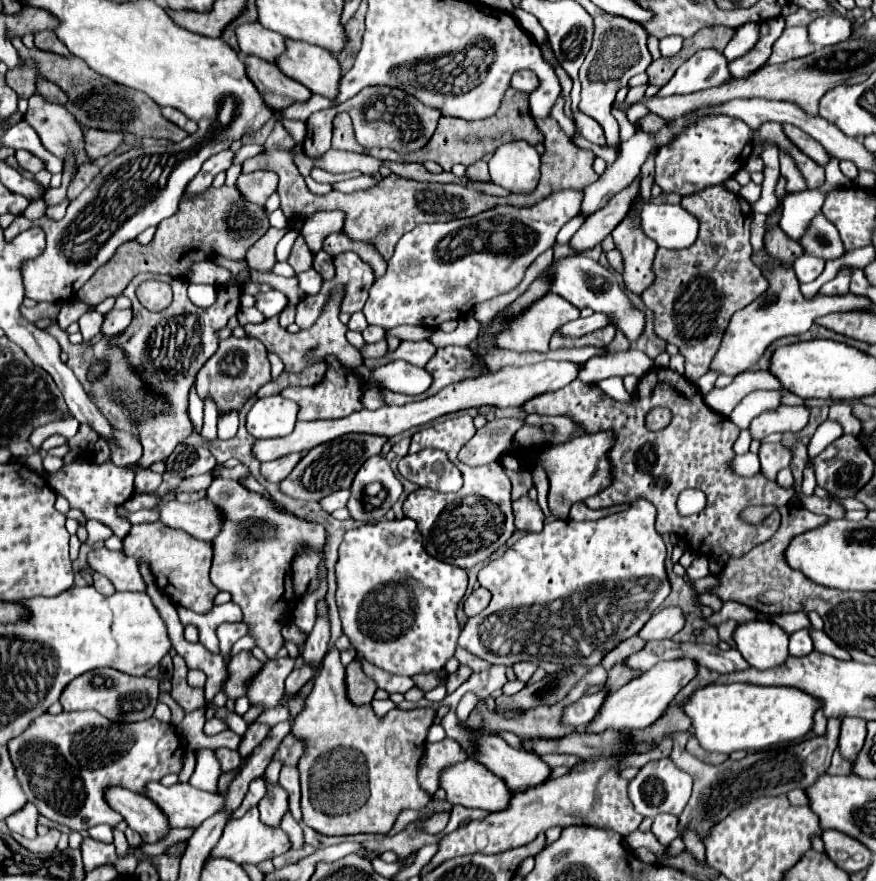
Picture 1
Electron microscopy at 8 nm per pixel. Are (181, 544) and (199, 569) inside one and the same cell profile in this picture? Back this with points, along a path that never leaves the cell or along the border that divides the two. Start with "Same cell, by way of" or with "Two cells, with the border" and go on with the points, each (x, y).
Same cell, by way of (186, 558)

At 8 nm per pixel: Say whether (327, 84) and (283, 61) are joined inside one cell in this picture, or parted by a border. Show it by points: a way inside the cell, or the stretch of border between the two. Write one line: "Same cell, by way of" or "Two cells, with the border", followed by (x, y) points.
Same cell, by way of (305, 70)

